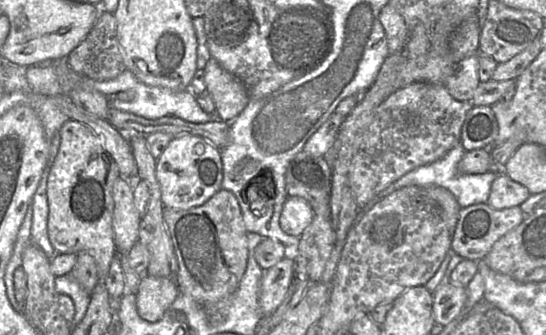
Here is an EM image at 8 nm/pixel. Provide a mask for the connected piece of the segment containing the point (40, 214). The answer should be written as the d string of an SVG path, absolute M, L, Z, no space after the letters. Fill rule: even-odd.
M45 166L38 188L32 200L33 216L31 242L37 245L52 260L58 253L53 248L48 236L49 206L47 200L47 183L51 168Z

